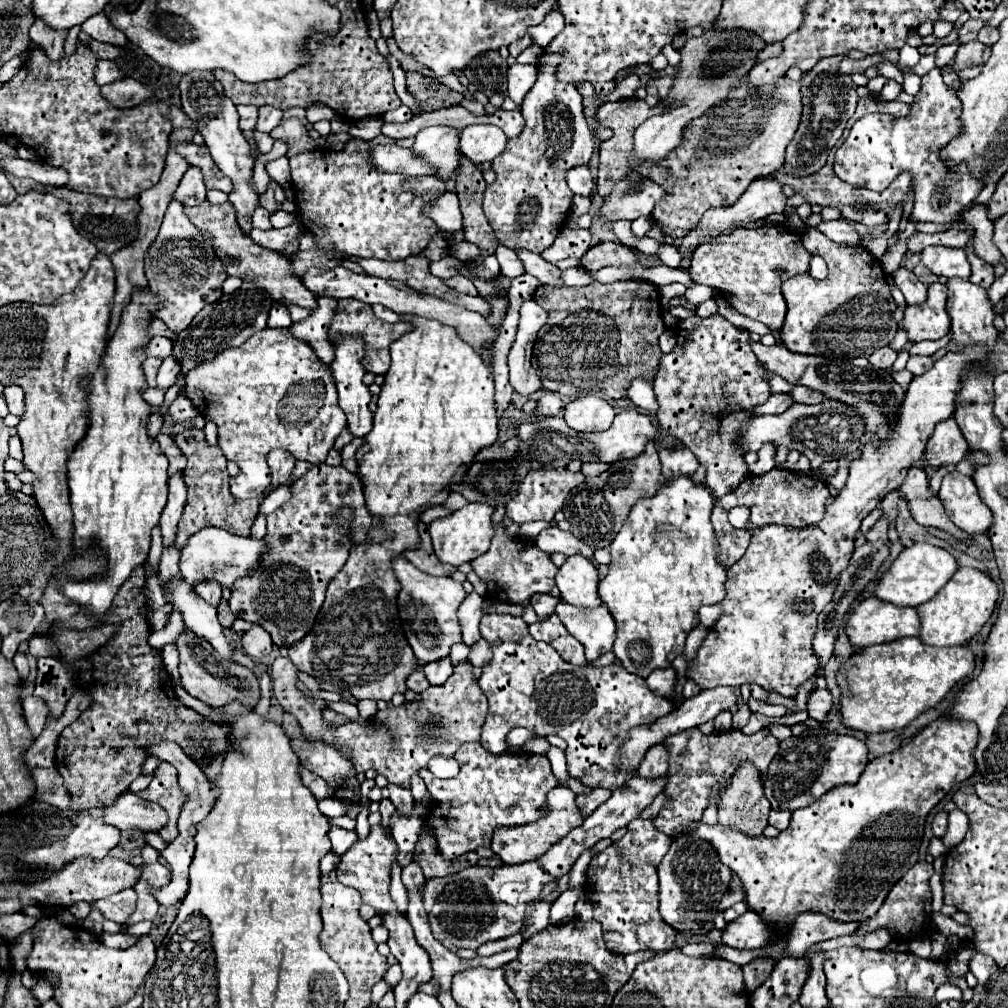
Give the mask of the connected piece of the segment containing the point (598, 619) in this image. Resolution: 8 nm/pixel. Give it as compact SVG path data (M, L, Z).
M558 602L556 610L568 632L582 642L586 648L586 660L592 664L598 656L612 650L616 638L616 622L608 608L602 604L598 608L576 608L566 602Z

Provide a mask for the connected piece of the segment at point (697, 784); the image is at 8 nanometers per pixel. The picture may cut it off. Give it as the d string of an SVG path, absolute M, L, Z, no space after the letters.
M690 728L682 734L674 734L666 738L666 748L670 752L670 784L666 784L666 794L672 796L672 802L660 810L660 814L654 818L654 824L660 832L670 836L670 828L678 828L678 824L688 824L700 820L704 808L708 806L710 788L714 782L730 784L730 776L736 772L738 762L752 760L756 768L766 774L770 760L778 752L778 740L766 732L760 730L752 736L744 736L740 730L728 730L728 732L712 732L704 736L698 728Z

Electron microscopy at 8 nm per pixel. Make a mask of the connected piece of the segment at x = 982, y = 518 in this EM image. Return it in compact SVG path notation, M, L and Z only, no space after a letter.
M958 470L948 472L942 478L938 492L942 506L946 508L948 518L964 532L978 534L986 532L992 524L990 508L980 500L976 484L970 476L960 474Z

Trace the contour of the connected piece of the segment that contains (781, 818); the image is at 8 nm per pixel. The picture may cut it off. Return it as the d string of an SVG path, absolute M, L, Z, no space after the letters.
M772 810L768 822L770 822L772 826L776 826L778 830L786 830L788 824L790 824L790 816L792 816L792 814L786 812L786 810L782 810L782 812L780 812L780 810Z

